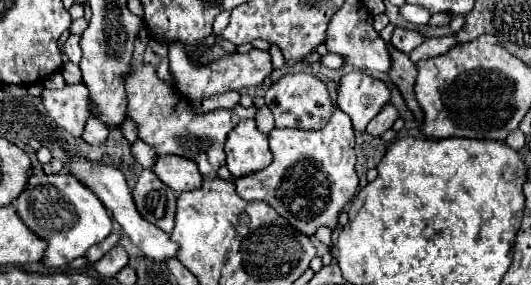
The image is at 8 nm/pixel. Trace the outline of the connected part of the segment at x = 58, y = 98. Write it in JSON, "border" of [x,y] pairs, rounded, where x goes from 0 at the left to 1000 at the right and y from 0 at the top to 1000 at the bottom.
{"border":[[[158,288],[124,295],[113,316],[83,316],[79,365],[87,393],[128,463],[158,463],[169,400],[169,330]]]}

